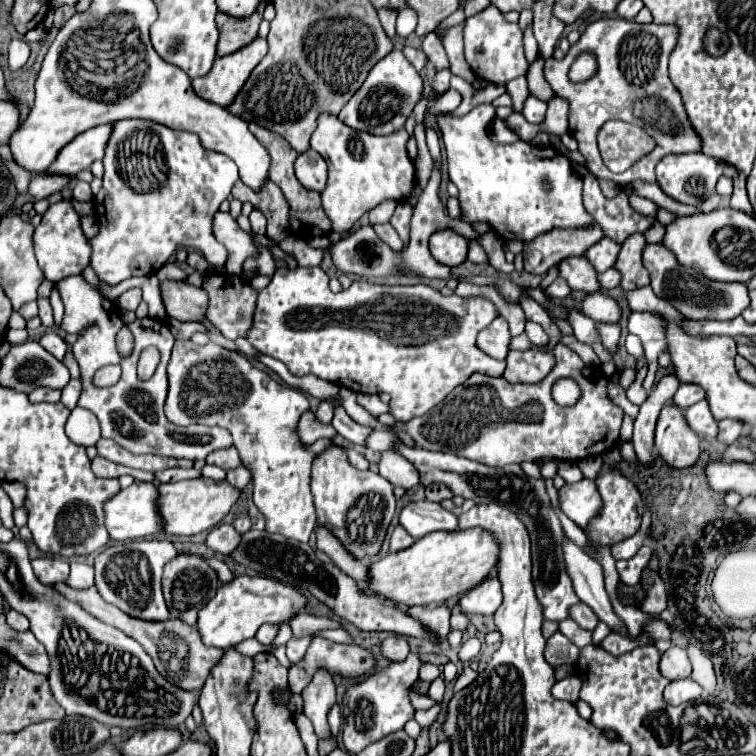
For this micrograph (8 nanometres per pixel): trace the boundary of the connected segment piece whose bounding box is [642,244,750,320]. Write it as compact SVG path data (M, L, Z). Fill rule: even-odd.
M646 244L642 260L650 272L656 296L664 300L668 298L668 302L690 320L732 320L750 304L746 284L720 284L708 280L700 272L692 272L690 268L676 264L676 256L672 256L672 252L668 252L668 248L662 244Z

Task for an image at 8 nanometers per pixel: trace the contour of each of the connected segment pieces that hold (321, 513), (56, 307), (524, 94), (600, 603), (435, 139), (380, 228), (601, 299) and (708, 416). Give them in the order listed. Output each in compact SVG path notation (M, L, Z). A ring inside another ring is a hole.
M338 444L328 446L312 462L312 496L318 522L328 526L354 556L376 556L380 552L386 528L390 526L396 508L392 488L394 486L380 474L364 474L356 470L348 460L346 448Z
M54 286L52 288L52 294L50 294L50 302L52 302L52 310L54 310L54 324L58 326L62 322L62 314L64 314L64 308L62 308L62 300L60 300L60 292L56 292L58 288Z
M520 76L520 78L514 78L512 82L508 82L508 84L506 84L506 90L508 90L510 98L512 98L514 112L522 112L524 102L526 102L526 98L530 96L528 86L526 86L526 76Z
M564 538L562 542L562 558L564 558L566 572L574 584L574 592L578 594L578 598L584 604L588 604L596 612L596 616L602 622L606 622L614 632L628 634L622 620L614 614L610 598L604 590L602 566L568 538Z
M432 128L426 129L426 143L433 161L441 167L441 145L437 132Z
M374 224L374 232L378 234L380 240L384 240L388 246L392 246L392 250L402 250L402 240L400 236L396 236L396 230L390 224Z
M600 292L588 294L580 304L580 312L584 316L592 318L594 322L604 322L604 324L614 324L620 318L620 308L618 308L616 300L612 300L606 294L600 294Z
M706 399L701 400L698 404L690 406L686 412L686 420L688 426L702 438L706 440L716 440L716 432L718 432L718 424L714 420L708 402Z

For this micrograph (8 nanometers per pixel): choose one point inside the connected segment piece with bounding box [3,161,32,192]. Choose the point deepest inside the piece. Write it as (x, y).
(22, 178)

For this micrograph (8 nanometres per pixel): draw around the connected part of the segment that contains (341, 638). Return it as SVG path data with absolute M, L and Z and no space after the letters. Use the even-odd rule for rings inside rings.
M325 629L316 631L314 633L314 637L321 636L323 638L327 638L332 640L336 643L343 643L343 644L353 644L352 636L344 629Z

